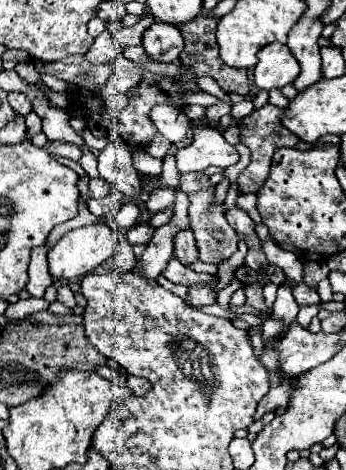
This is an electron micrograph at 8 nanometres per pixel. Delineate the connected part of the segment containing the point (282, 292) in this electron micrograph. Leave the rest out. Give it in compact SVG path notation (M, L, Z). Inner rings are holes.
M286 280L286 284L282 284L278 288L278 298L274 302L274 308L272 308L272 318L274 320L282 320L284 322L284 330L280 336L284 336L288 332L288 326L292 326L292 322L296 322L296 316L298 316L298 310L300 306L296 304L294 296L292 296L292 288L288 286L292 280Z

